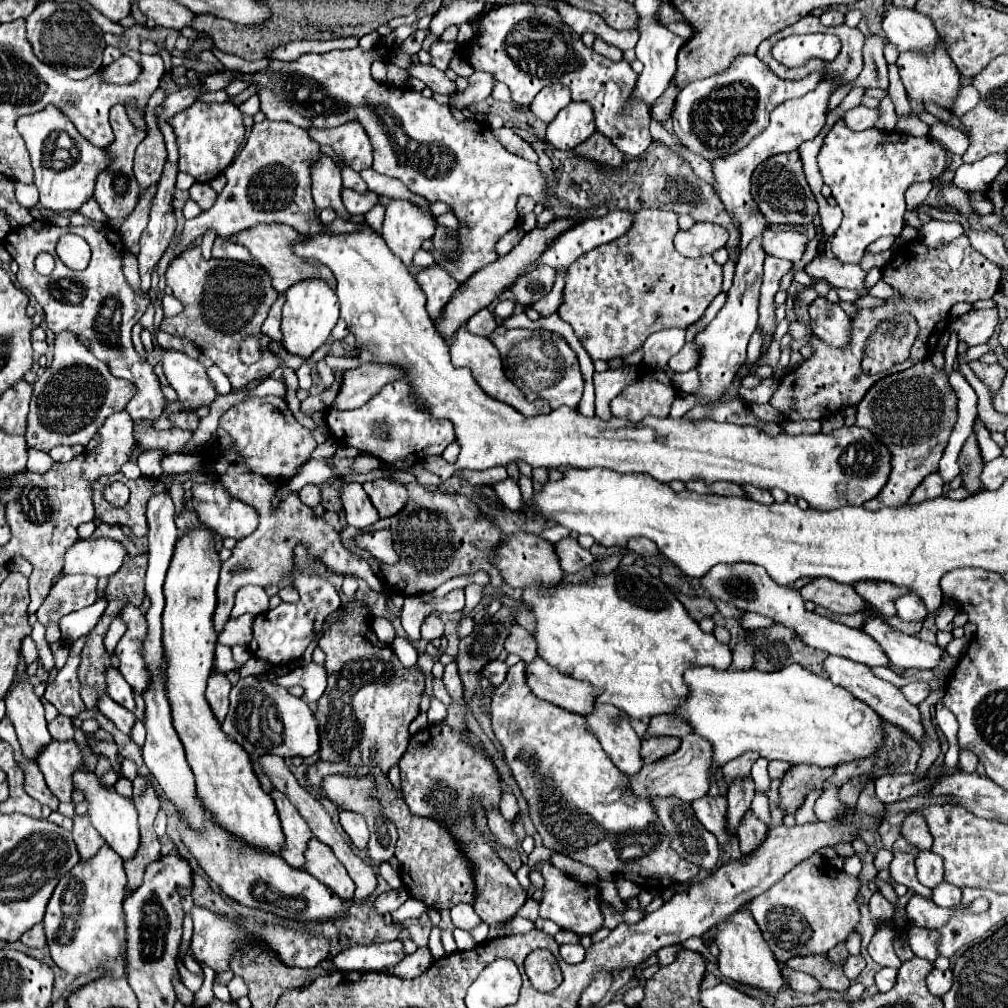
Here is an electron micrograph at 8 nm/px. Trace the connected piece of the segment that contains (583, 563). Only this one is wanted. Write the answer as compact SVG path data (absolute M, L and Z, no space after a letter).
M572 537L562 539L556 545L556 553L560 557L560 565L562 565L564 573L568 573L568 575L572 575L572 573L580 571L582 567L588 567L588 565L592 565L596 561L594 555L588 549L580 547L578 541L572 539Z

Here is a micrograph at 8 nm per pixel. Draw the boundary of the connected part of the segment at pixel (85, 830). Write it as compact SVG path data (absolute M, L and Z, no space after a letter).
M76 815L74 817L74 829L72 829L72 835L74 835L74 841L78 845L78 851L80 851L80 857L86 859L86 857L92 857L106 841L100 837L100 833L90 825L90 819L86 815Z

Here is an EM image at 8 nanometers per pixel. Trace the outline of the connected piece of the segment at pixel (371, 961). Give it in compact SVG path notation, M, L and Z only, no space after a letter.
M402 941L374 943L374 945L354 945L334 957L334 965L340 971L374 971L396 965L406 957Z

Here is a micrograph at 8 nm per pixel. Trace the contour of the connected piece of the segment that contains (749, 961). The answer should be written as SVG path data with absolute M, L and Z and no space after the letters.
M748 907L736 911L724 923L720 923L718 935L714 941L720 949L718 969L720 969L722 977L742 983L742 985L756 987L756 989L768 993L770 997L774 997L780 991L784 981L782 981L782 975L778 973L778 965L774 965L774 953L770 953L770 947L766 945L766 941L762 941L762 933L760 933L756 921L750 917Z

